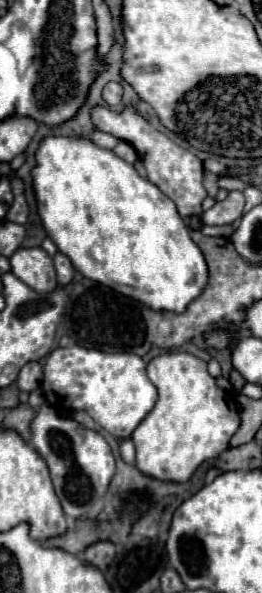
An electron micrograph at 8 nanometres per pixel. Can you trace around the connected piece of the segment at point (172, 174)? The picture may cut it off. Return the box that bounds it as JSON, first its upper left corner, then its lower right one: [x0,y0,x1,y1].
[91,105,203,217]

